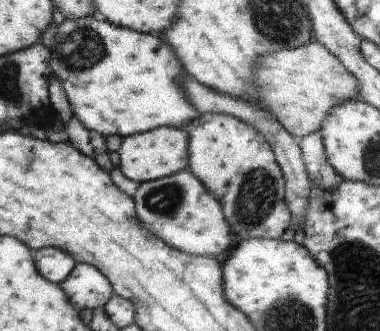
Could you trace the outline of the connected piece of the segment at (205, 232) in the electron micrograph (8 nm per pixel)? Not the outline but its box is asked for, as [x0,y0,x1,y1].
[132,168,231,259]

